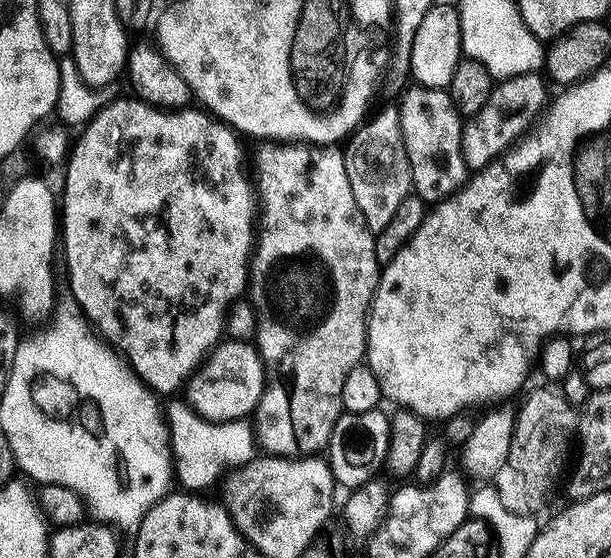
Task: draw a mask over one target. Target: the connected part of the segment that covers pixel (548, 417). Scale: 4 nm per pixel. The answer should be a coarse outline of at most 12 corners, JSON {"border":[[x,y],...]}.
{"border":[[555,389],[518,405],[493,478],[505,506],[546,506],[579,423]]}

